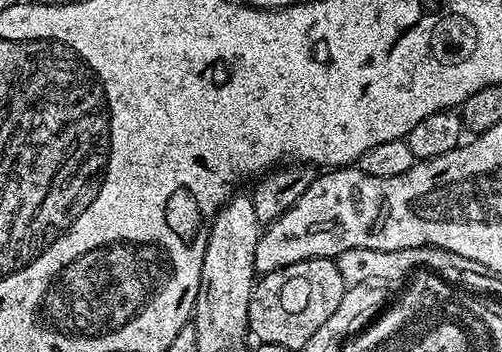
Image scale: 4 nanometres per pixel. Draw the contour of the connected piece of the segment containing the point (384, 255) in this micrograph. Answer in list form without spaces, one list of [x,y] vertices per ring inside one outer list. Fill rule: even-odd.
[[[433,246],[398,248],[394,252],[382,252],[378,248],[346,248],[346,252],[339,254],[334,261],[338,272],[342,272],[345,287],[366,284],[367,282],[389,284],[388,282],[401,281],[400,283],[403,283],[413,272],[422,269],[439,274],[449,283],[459,284],[464,288],[476,288],[476,285],[486,277],[485,271],[476,263],[466,260],[466,256],[458,256],[449,250]]]

